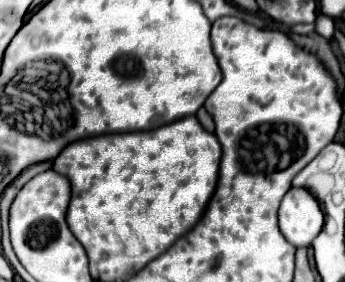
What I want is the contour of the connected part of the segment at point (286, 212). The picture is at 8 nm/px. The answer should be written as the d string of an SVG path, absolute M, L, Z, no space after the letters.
M290 188L286 192L278 210L278 224L280 232L294 248L312 246L322 230L322 222L324 214L312 194L302 188Z

